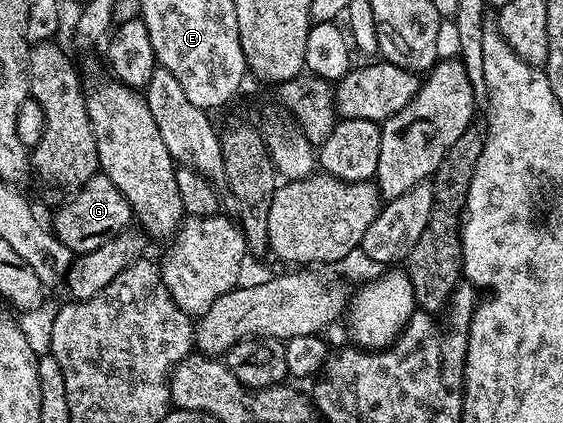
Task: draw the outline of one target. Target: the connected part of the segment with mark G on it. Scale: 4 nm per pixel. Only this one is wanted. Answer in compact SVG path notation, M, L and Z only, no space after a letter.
M97 175L69 197L70 200L54 216L52 231L58 240L75 254L83 254L103 246L113 236L120 235L132 224L130 203L107 176Z

